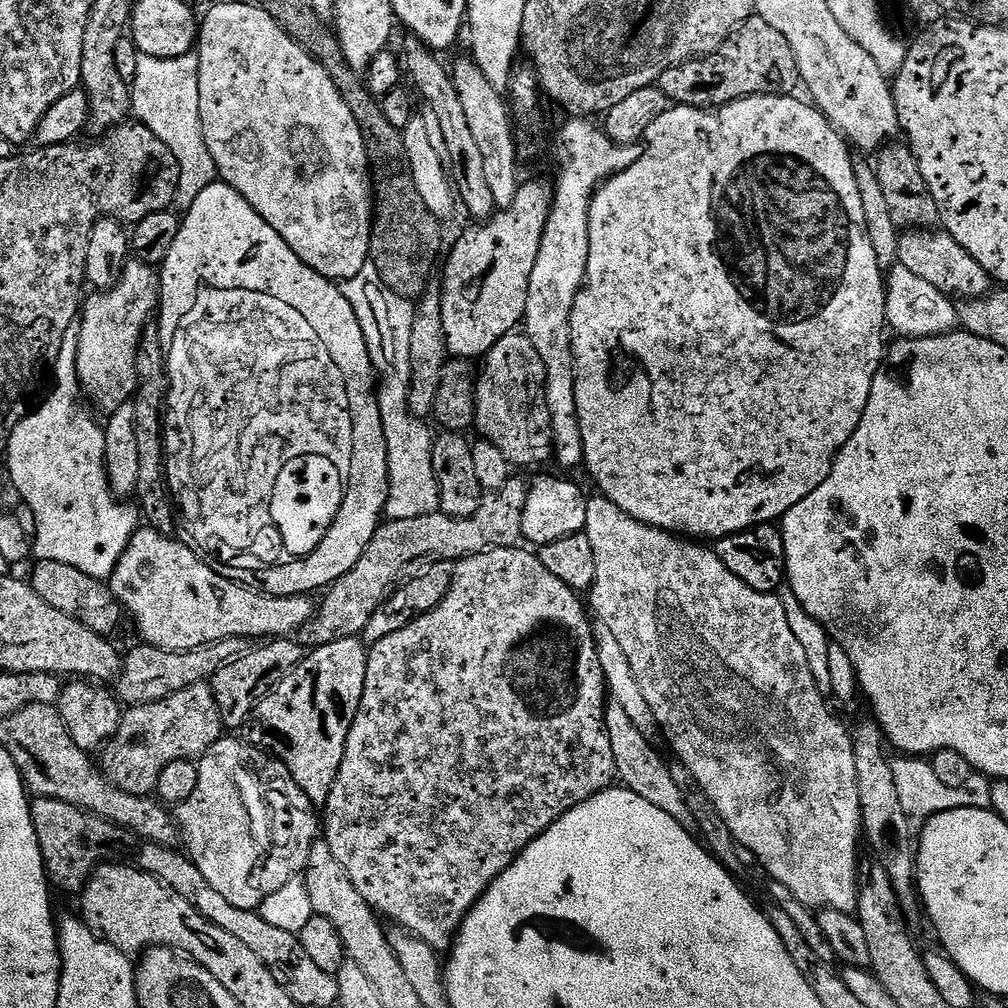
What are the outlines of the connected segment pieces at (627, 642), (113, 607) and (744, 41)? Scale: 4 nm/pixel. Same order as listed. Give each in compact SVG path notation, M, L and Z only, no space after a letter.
M599 494L593 495L588 501L583 533L590 538L590 546L594 549L594 582L590 589L591 611L594 616L596 611L595 619L597 621L600 619L604 623L601 624L603 631L618 638L618 646L622 646L626 662L630 662L630 670L634 670L634 678L638 680L638 686L642 686L642 694L645 695L646 702L650 702L650 710L654 710L659 731L662 736L664 732L669 746L676 751L675 759L684 764L686 770L690 770L690 774L694 774L706 798L714 802L714 810L722 814L722 822L726 822L737 845L749 857L756 856L757 862L769 872L768 876L773 881L786 886L786 889L794 894L794 898L808 909L833 908L836 911L855 913L856 896L860 892L856 855L860 852L860 842L862 844L862 827L852 734L847 727L844 729L843 722L828 709L829 701L816 689L806 653L790 630L778 596L754 590L742 582L741 578L735 577L711 547L638 522L630 518L630 514L618 510L614 502Z
M39 560L34 566L28 583L49 606L78 618L90 630L105 637L113 635L112 632L119 626L121 620L123 622L123 608L113 598L111 589L103 581L90 578L88 574L82 574L82 570L77 570L68 563Z
M753 14L717 52L666 70L658 86L673 105L685 108L719 110L724 105L747 96L790 96L801 87L798 58L790 50L790 42L770 26L761 16Z

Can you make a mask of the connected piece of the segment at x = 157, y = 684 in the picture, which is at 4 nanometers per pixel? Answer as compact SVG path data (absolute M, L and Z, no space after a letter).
M245 636L226 638L189 652L167 652L143 642L137 645L123 657L122 675L114 684L115 695L128 706L153 704L170 698L170 694L178 694L178 690L211 681L213 674L222 670L222 666L250 654L254 647L253 641L247 640Z

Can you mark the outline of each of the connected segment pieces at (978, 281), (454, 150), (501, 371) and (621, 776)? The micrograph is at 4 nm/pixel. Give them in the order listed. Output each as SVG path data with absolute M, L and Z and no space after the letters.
M908 230L900 236L897 250L899 264L906 266L918 278L930 282L934 290L942 290L942 294L951 296L957 301L973 300L979 296L987 296L993 291L994 281L982 266L949 232L943 230Z
M408 38L404 44L404 56L402 52L402 68L412 79L414 87L420 91L420 96L425 100L427 107L438 118L439 127L442 129L443 137L446 140L446 149L449 160L446 163L450 169L451 182L458 193L458 200L461 205L468 207L468 212L476 222L483 222L497 211L494 202L494 194L490 194L490 186L486 179L486 169L482 163L482 154L476 145L474 133L470 131L466 113L462 107L462 101L458 99L458 90L452 81L452 73L439 60L433 49L425 46L421 40Z
M513 334L503 336L503 338L492 347L488 355L483 357L484 373L479 373L476 380L476 422L475 431L480 431L479 435L488 440L502 454L506 454L508 463L513 466L519 464L544 464L547 460L551 461L554 456L554 445L552 442L552 429L548 426L536 428L532 421L532 411L539 405L542 400L544 391L544 367L542 358L538 358L538 350L528 341L527 335Z
M612 702L605 707L604 721L606 734L610 734L610 750L614 750L614 766L619 783L638 794L638 798L646 798L646 802L658 806L658 810L666 810L666 814L670 814L670 818L674 818L683 828L695 829L694 814L690 814L686 798L682 798L682 792L674 783L669 763L665 763L656 753L653 741L644 736L638 726L634 726L634 721L618 703Z

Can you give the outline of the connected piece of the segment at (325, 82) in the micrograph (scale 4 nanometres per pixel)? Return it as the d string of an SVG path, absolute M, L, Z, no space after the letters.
M242 2L216 4L205 16L202 16L198 37L198 55L200 58L198 62L198 110L202 122L202 138L206 138L210 158L214 158L217 177L234 190L238 190L238 194L242 194L242 198L250 202L253 210L270 226L274 226L274 230L278 230L286 246L290 246L290 250L294 250L294 254L298 254L298 258L302 258L306 266L310 266L315 272L333 282L343 282L357 276L370 260L370 238L374 219L372 174L368 167L368 147L364 145L362 130L358 130L358 122L354 122L354 114L350 106L346 106L330 74L326 74L323 66L302 45L294 42L294 38L290 38L290 34L286 34L286 30L282 30L282 26L278 26L278 22L270 18L270 14L266 14L266 10L246 6Z

